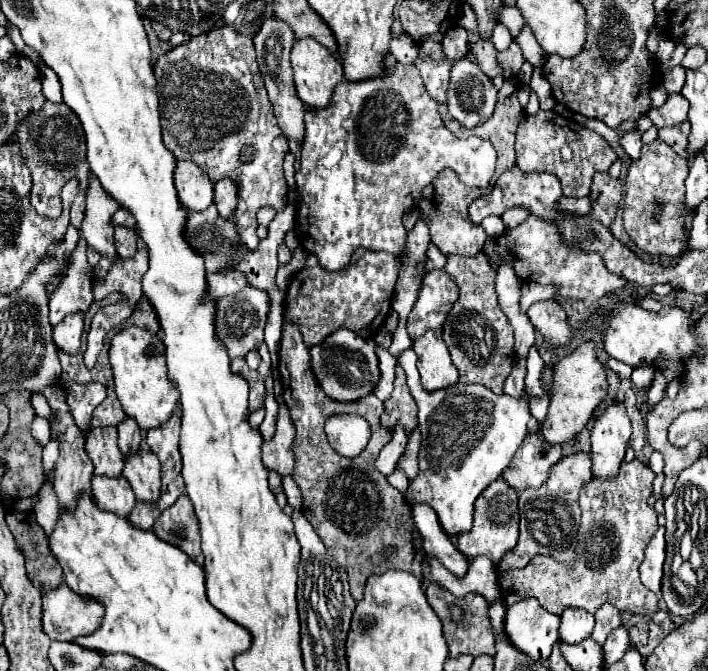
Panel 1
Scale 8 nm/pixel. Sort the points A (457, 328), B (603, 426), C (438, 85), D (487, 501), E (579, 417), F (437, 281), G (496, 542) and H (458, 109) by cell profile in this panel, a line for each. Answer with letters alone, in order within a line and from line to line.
A
B
C
D G
E
F
H

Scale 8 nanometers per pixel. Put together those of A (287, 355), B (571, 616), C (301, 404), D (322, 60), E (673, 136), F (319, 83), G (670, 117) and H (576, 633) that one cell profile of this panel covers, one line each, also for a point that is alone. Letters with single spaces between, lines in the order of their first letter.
A C
B H
D F
E
G

